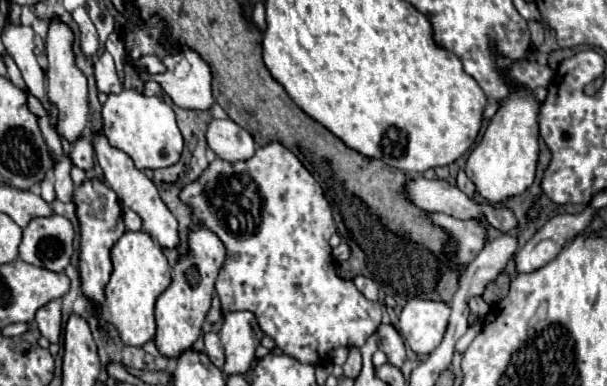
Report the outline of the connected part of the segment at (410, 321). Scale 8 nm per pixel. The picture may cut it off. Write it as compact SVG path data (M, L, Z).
M411 299L399 315L399 335L417 353L429 355L447 331L451 305L443 301Z

